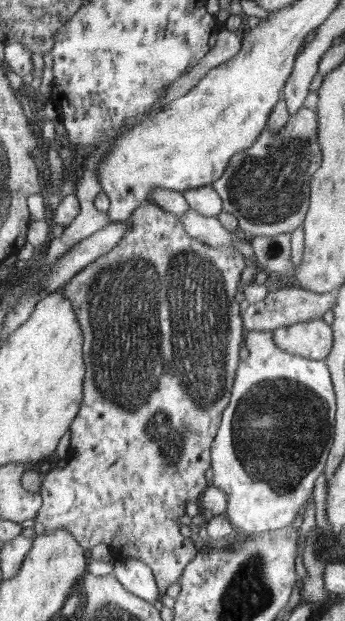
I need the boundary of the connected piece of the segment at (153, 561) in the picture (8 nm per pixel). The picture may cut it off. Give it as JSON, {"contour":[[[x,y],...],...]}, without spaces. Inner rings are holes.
{"contour":[[[151,200],[145,201],[139,209],[135,210],[128,222],[132,224],[133,230],[131,230],[131,232],[129,232],[129,234],[127,234],[127,236],[121,242],[119,242],[119,244],[114,247],[111,252],[103,254],[102,257],[98,258],[92,265],[87,266],[71,282],[68,282],[67,286],[64,286],[64,288],[62,289],[62,292],[65,293],[65,296],[73,301],[74,309],[76,310],[76,313],[80,318],[81,326],[84,328],[84,335],[86,336],[84,353],[85,362],[89,366],[89,376],[87,376],[86,374],[85,377],[85,398],[84,402],[82,402],[80,414],[78,414],[78,417],[76,418],[76,420],[73,421],[73,424],[70,426],[70,432],[72,433],[72,446],[70,449],[70,454],[67,457],[66,465],[60,470],[51,470],[51,472],[49,472],[45,476],[44,483],[40,488],[41,496],[43,496],[44,502],[40,514],[35,517],[34,530],[35,534],[40,535],[45,533],[52,533],[59,529],[67,529],[76,536],[76,539],[81,543],[81,546],[84,546],[87,550],[90,548],[95,548],[97,544],[106,544],[106,546],[111,550],[111,553],[116,558],[120,557],[127,559],[130,558],[131,560],[141,560],[145,562],[145,565],[148,565],[152,568],[157,580],[157,584],[160,586],[160,590],[164,594],[164,592],[167,592],[167,590],[169,590],[169,586],[173,586],[173,584],[180,582],[181,578],[183,577],[185,568],[190,564],[191,560],[193,560],[193,558],[198,555],[197,550],[189,550],[189,552],[185,552],[186,536],[183,536],[183,532],[186,531],[186,528],[184,528],[184,526],[179,523],[179,518],[187,514],[187,504],[189,504],[189,502],[194,502],[198,504],[203,496],[203,493],[205,493],[205,490],[211,485],[211,482],[207,482],[207,470],[209,470],[209,468],[212,468],[213,465],[213,444],[216,442],[217,434],[220,430],[225,409],[230,403],[232,397],[234,380],[236,379],[236,370],[240,365],[239,350],[241,350],[243,342],[245,342],[246,339],[246,336],[243,336],[243,334],[247,333],[247,330],[243,330],[243,320],[241,320],[241,312],[239,312],[239,310],[241,310],[242,308],[239,308],[239,302],[237,302],[237,292],[239,292],[239,286],[243,286],[241,283],[241,276],[243,276],[243,272],[245,272],[245,255],[241,251],[234,249],[233,247],[222,246],[221,248],[215,248],[208,243],[201,242],[199,239],[194,238],[192,235],[189,235],[189,232],[187,230],[185,230],[184,222],[179,218],[178,215],[166,211],[163,207],[160,207],[156,202],[152,202]]]}

